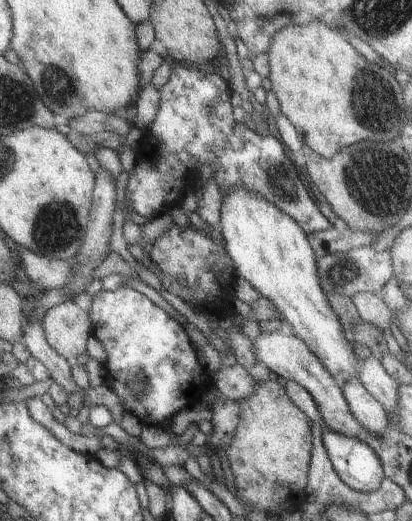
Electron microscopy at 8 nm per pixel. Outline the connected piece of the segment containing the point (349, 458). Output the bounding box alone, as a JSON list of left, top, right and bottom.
[321,424,386,492]

